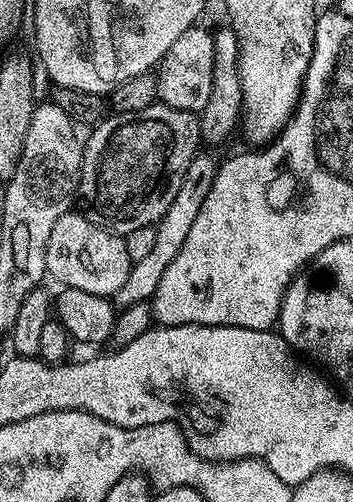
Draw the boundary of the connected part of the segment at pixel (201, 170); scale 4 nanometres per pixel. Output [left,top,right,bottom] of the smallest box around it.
[113,155,217,307]

